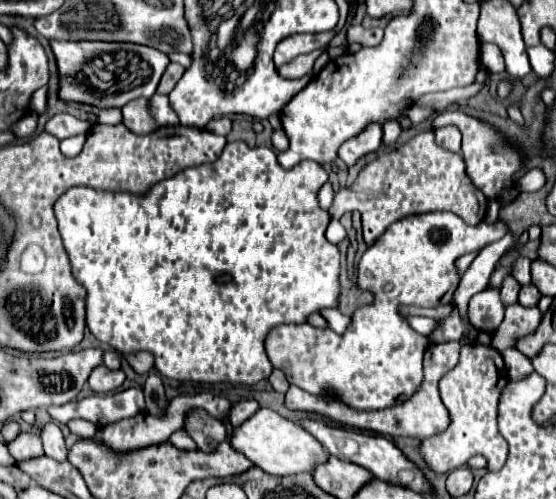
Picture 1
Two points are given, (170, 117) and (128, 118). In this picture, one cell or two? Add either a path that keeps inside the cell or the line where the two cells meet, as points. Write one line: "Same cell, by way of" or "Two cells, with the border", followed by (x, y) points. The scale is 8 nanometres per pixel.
Two cells, with the border (150, 100), (150, 110), (153, 114), (153, 117), (156, 119), (158, 125)

